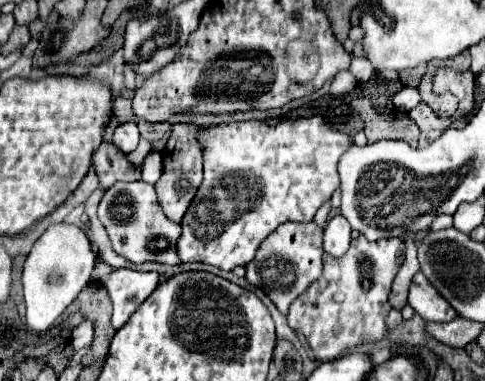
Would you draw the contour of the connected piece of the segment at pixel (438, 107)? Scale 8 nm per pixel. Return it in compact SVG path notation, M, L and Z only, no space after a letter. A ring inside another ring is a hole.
M429 70L421 84L419 84L419 94L421 94L421 100L431 106L431 110L439 116L439 118L449 118L453 112L458 108L458 99L454 95L436 95L431 92L431 80L433 80L433 70Z

